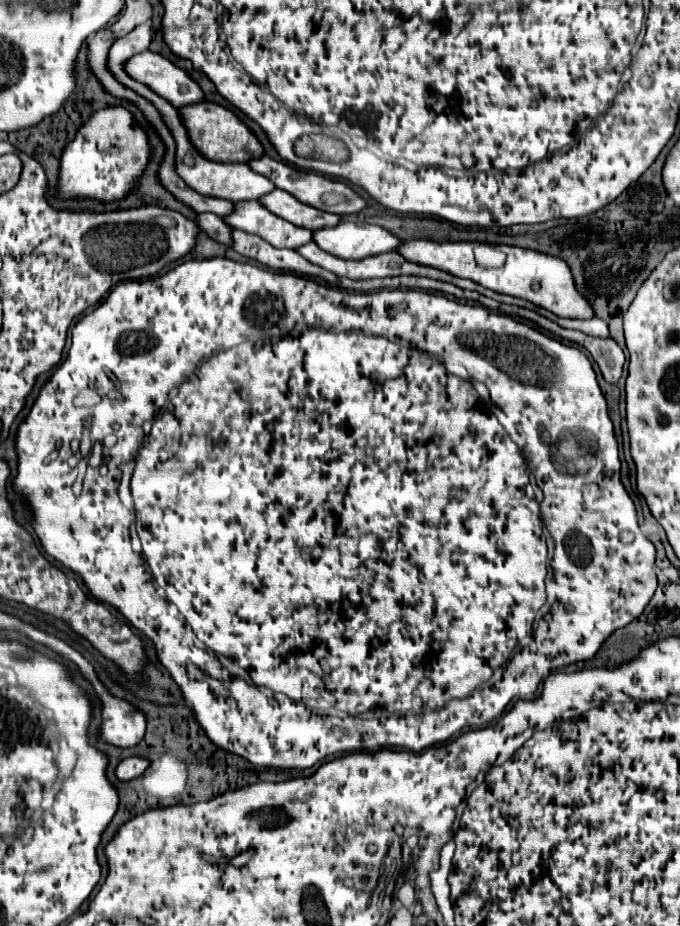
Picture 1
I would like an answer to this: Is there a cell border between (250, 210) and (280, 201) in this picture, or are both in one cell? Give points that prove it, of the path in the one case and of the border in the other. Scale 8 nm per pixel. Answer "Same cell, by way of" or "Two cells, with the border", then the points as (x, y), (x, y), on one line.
Two cells, with the border (260, 200), (260, 203), (265, 205), (266, 209), (275, 213), (278, 217), (313, 232)

